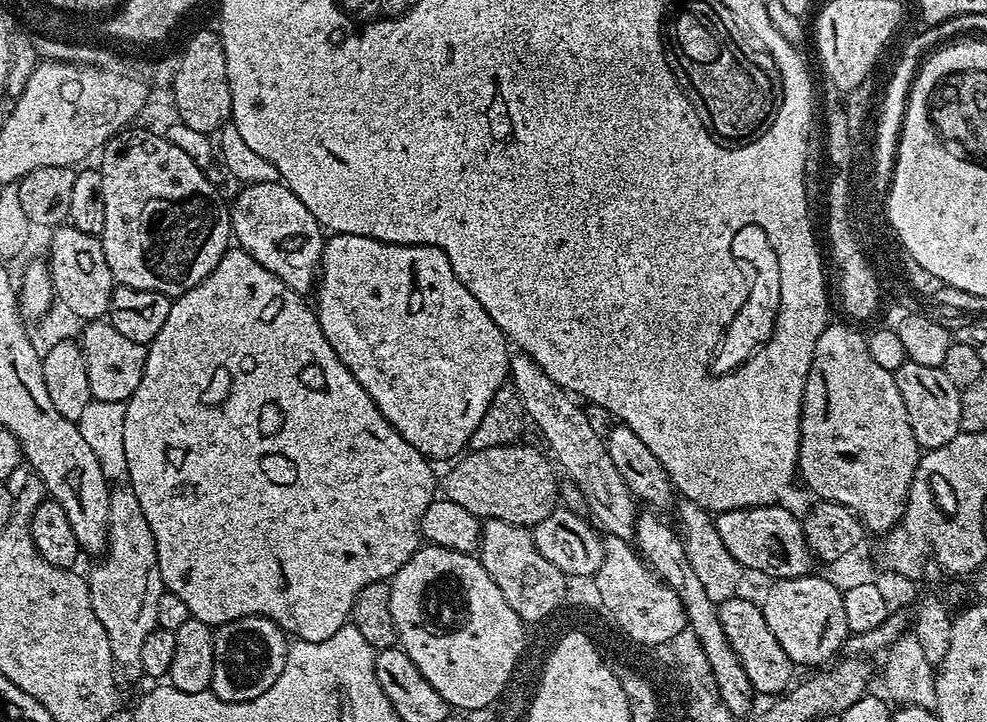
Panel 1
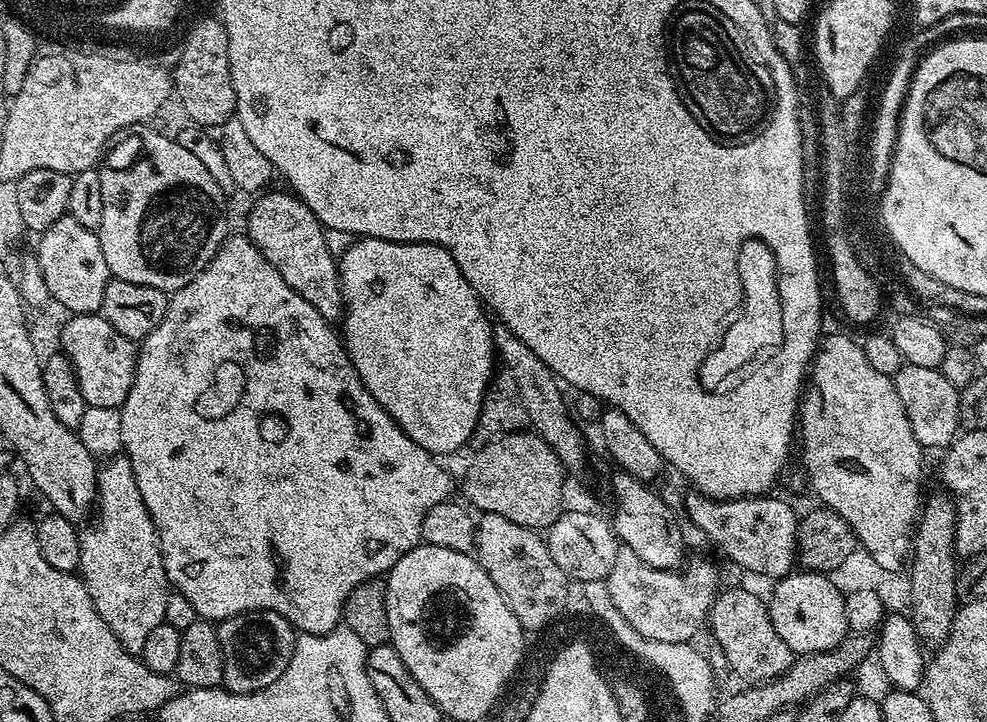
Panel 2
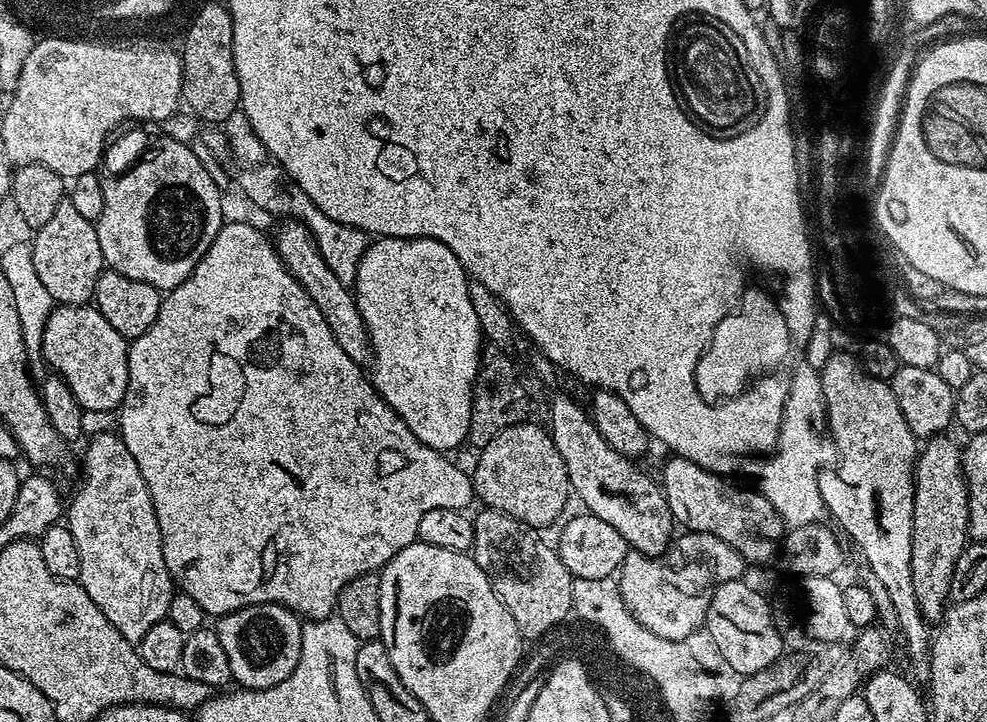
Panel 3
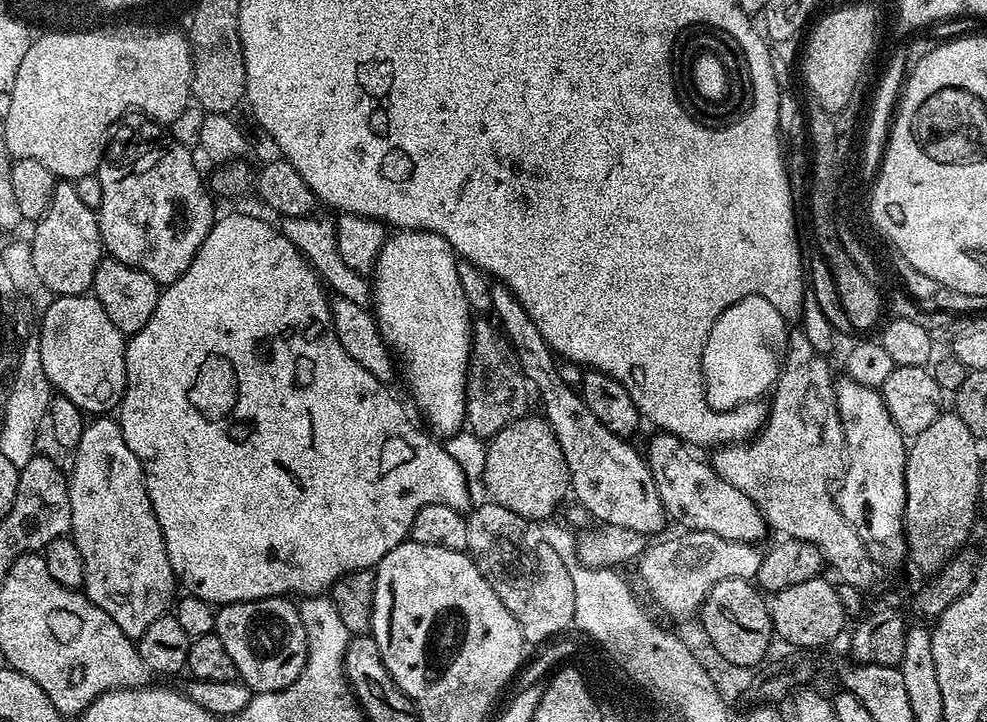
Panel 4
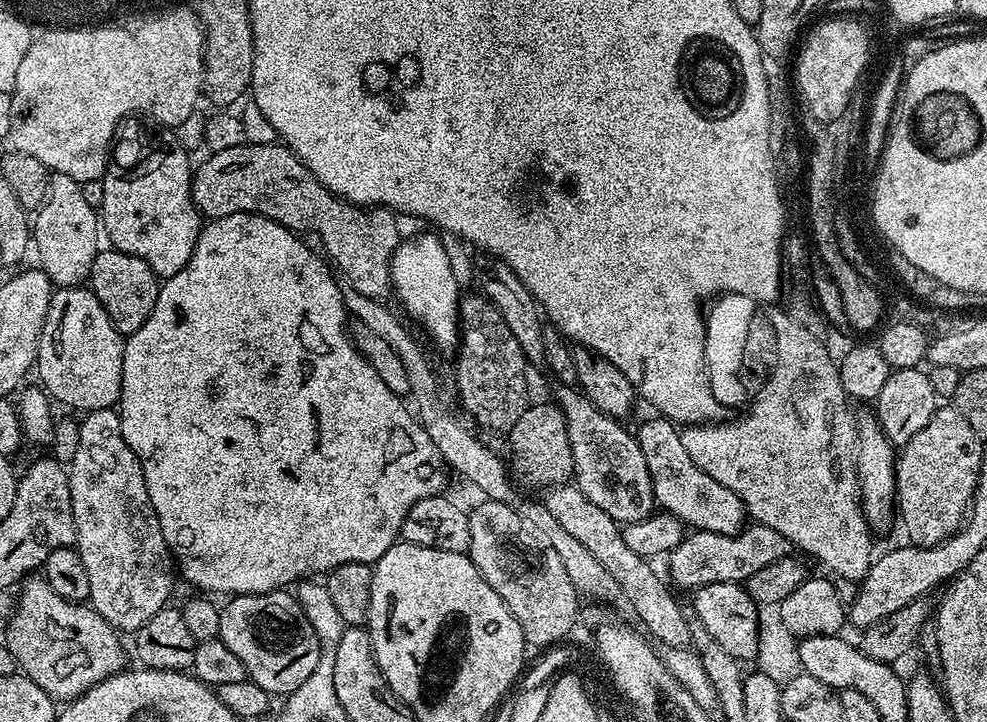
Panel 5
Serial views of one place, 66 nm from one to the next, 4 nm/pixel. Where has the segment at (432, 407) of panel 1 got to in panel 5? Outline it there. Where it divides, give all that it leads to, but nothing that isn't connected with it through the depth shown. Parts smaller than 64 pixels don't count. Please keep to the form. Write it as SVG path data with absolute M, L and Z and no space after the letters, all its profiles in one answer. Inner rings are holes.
M434 234L434 236L420 236L417 238L417 240L405 239L396 247L394 254L392 255L391 291L394 293L394 296L396 292L397 298L400 299L401 306L404 307L405 310L408 311L409 314L412 315L413 318L416 319L417 322L420 323L426 331L428 331L429 338L432 339L438 347L449 348L449 350L455 349L457 347L458 341L460 339L460 302L462 299L462 289L460 283L458 283L454 278L454 270L450 270L450 258L446 258L446 250L442 246L439 235Z

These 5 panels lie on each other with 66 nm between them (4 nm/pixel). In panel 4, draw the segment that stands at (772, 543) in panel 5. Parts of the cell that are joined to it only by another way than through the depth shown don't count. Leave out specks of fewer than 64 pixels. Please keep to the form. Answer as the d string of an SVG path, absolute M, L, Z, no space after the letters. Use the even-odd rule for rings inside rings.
M684 530L679 534L681 536L664 540L653 548L652 545L645 547L644 553L638 557L643 591L661 613L665 612L675 622L693 619L704 604L706 594L710 594L718 582L726 582L726 578L752 580L758 574L764 552L757 545L730 542L709 532Z

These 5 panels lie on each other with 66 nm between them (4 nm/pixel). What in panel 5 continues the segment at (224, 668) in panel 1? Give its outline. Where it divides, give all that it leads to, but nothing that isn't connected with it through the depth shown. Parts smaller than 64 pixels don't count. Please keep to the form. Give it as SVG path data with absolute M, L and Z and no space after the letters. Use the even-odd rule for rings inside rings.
M288 590L231 597L220 610L218 639L246 666L248 679L279 698L298 690L298 686L314 674L322 651L310 618L306 618L295 595Z

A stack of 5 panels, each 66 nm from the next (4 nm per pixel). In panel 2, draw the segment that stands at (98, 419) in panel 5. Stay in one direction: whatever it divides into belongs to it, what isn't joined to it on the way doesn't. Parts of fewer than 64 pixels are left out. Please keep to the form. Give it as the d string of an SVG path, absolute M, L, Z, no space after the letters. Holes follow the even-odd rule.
M113 455L99 465L96 473L96 491L98 499L94 519L87 525L88 529L80 532L78 575L94 602L94 610L98 610L102 622L106 622L110 630L114 630L114 638L118 638L118 642L126 651L139 654L154 626L164 623L166 614L166 598L170 585L164 569L164 559L160 553L160 539L150 518L150 510L146 510L146 502L142 502L138 482L134 482L134 474L127 456Z

